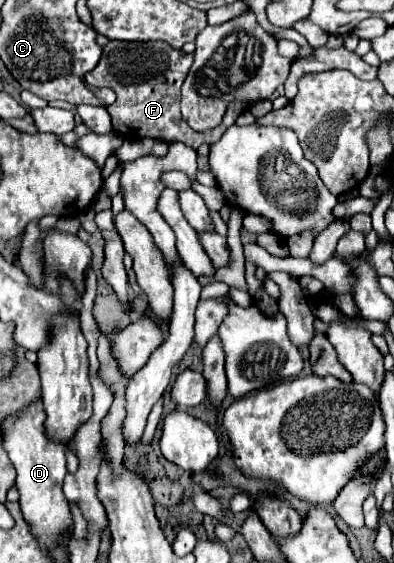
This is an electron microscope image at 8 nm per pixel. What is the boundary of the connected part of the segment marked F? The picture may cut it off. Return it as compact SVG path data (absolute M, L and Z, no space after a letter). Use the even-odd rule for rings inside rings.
M108 41L104 47L102 59L86 75L86 83L94 87L110 87L116 93L116 101L108 107L108 113L112 117L114 131L120 133L126 139L160 139L166 143L182 141L190 145L192 149L198 149L200 145L212 145L216 143L226 127L230 127L236 117L242 113L244 105L232 105L228 109L228 115L224 115L222 129L212 129L204 133L196 133L188 127L188 123L182 121L180 115L180 87L192 67L192 55L172 49L170 45L164 45L162 41L150 41L150 43L124 43L124 41Z

